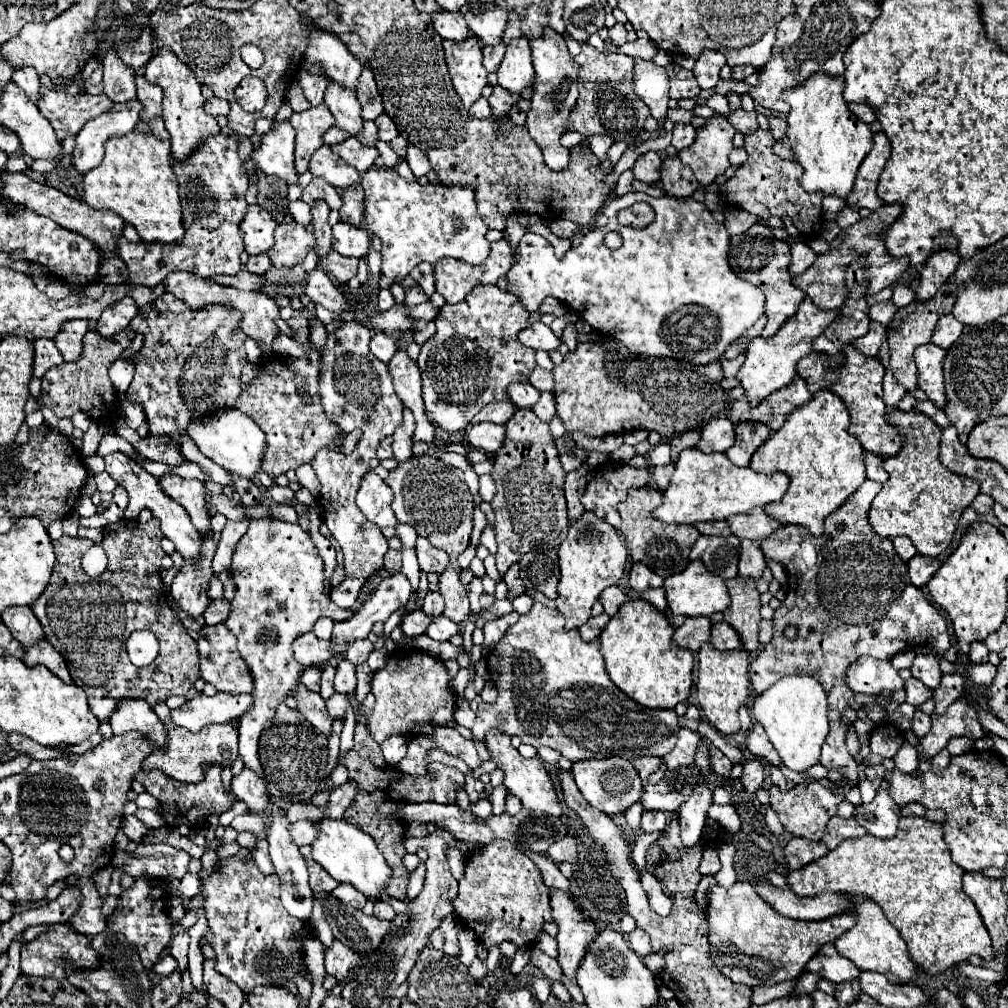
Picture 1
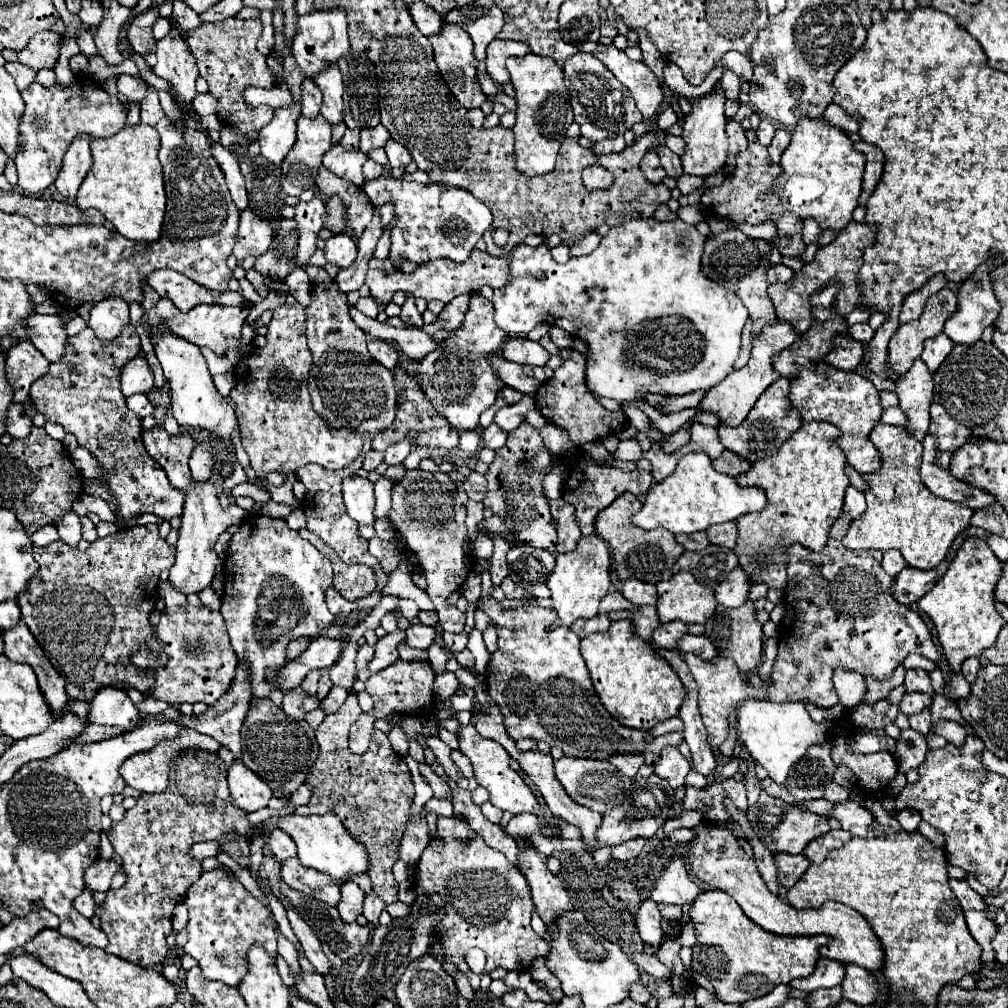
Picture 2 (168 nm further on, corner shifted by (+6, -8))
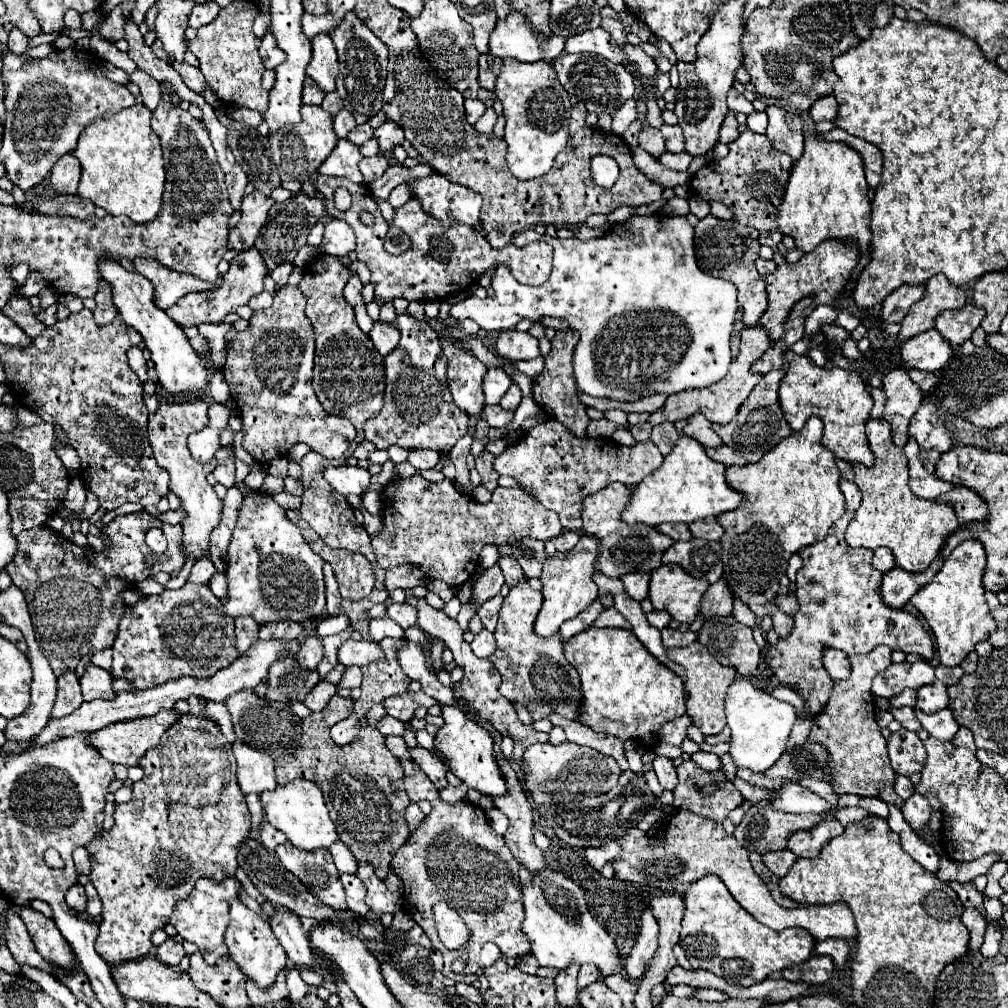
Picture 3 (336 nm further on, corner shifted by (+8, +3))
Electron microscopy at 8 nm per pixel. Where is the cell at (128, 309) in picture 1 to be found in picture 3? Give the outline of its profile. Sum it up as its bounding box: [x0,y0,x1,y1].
[93,280,117,326]

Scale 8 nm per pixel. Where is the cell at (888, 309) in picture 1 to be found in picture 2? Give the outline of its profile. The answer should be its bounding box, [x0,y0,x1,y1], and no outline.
[849,323,875,343]

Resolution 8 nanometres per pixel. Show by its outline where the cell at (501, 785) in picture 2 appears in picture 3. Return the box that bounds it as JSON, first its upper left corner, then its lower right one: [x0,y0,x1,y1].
[435,706,507,796]

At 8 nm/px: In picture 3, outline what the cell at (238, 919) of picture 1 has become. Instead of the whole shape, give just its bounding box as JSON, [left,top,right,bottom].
[171,878,241,964]

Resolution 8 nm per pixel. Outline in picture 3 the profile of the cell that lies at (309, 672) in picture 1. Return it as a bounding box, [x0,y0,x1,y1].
[297,636,323,670]

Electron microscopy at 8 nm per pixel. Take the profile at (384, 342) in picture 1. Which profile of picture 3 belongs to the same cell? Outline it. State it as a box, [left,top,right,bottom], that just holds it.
[369,322,399,356]

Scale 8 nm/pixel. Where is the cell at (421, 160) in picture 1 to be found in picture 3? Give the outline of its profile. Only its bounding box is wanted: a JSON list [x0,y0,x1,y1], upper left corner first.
[373,120,405,152]

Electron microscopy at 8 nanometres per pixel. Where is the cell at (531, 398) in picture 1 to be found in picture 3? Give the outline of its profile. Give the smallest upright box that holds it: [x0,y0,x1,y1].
[483,368,513,404]

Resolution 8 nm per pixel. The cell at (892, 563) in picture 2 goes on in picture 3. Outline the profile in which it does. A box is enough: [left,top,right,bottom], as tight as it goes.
[871,548,895,574]

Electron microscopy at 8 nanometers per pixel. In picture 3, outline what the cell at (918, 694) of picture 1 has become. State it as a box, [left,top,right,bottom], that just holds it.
[915,682,949,714]

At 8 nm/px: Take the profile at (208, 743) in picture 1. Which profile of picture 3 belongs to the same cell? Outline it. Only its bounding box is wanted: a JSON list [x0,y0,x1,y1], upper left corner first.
[87,710,179,768]

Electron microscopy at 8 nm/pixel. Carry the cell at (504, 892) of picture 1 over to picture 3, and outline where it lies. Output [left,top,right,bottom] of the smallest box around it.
[391,758,531,980]

